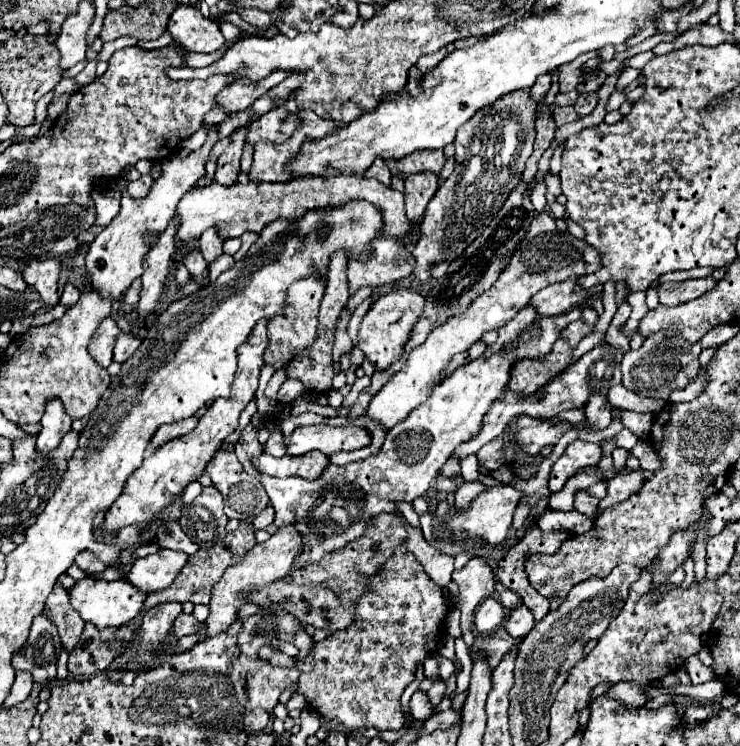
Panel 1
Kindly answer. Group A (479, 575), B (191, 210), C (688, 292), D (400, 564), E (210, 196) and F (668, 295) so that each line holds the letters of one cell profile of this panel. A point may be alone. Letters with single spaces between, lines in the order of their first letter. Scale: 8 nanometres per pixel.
A
B E
C F
D

